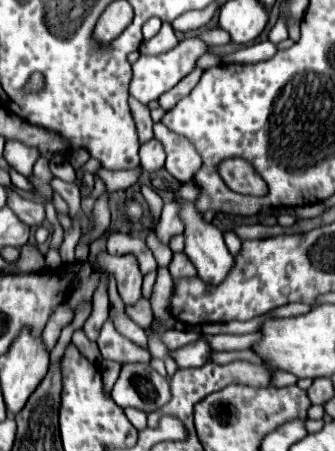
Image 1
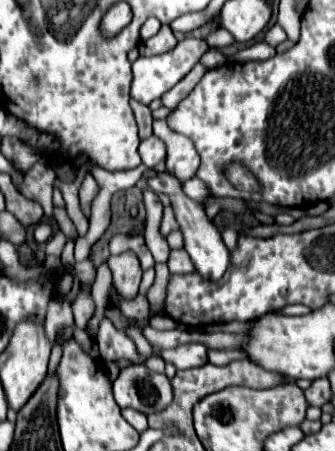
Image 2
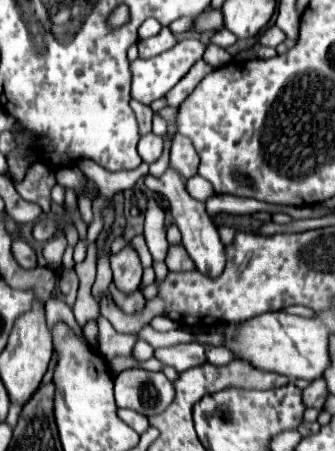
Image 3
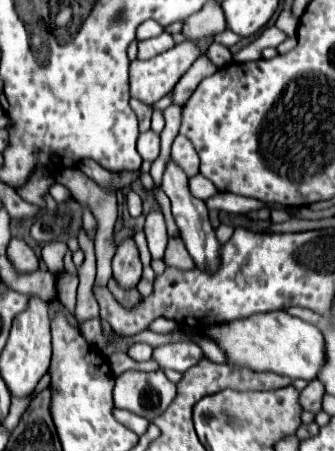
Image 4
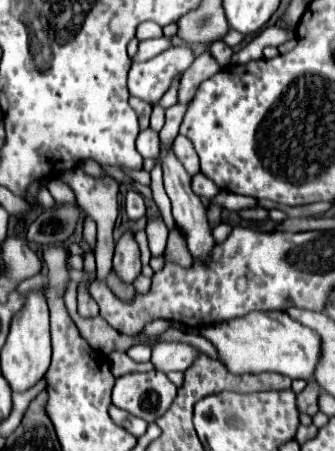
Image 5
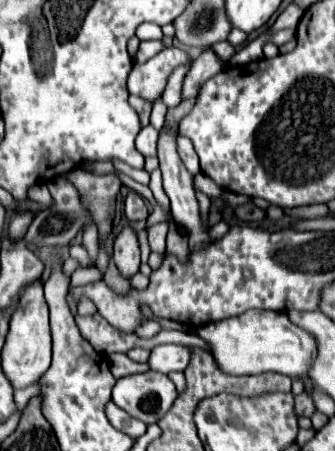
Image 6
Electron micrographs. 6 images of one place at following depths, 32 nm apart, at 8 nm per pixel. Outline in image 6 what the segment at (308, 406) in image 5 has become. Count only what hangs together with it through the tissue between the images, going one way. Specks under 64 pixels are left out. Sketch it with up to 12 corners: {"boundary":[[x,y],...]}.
{"boundary":[[306,392],[294,398],[296,416],[310,418],[316,410]]}

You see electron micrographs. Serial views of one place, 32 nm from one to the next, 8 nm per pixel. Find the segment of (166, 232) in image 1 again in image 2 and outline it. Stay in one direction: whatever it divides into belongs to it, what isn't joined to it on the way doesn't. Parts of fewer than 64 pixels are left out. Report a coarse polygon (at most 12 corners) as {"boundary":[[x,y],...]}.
{"boundary":[[164,206],[164,220],[162,232],[168,232],[178,228],[172,206]]}

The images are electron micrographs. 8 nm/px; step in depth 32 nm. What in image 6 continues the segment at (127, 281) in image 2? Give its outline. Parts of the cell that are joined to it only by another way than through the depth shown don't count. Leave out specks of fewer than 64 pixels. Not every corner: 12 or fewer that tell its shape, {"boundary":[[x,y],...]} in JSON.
{"boundary":[[126,226],[114,240],[114,262],[124,278],[140,268],[136,232]]}

